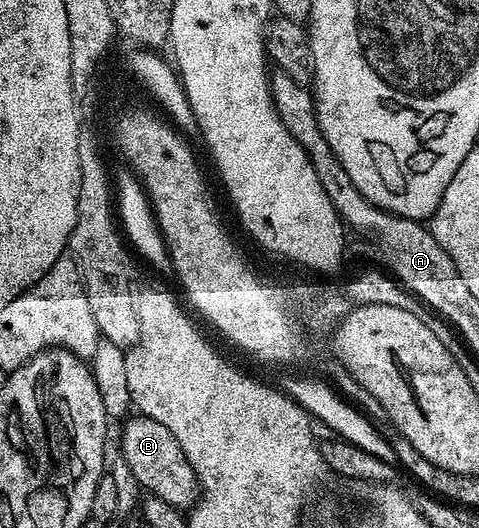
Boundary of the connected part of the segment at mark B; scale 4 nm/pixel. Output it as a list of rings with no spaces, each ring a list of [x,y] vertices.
[[[137,413],[136,418],[128,416],[123,419],[124,427],[120,430],[118,449],[124,454],[126,464],[137,478],[137,484],[151,497],[166,500],[166,504],[177,508],[191,508],[198,501],[198,483],[194,468],[190,468],[190,460],[178,448],[178,440],[174,440],[169,432],[158,420],[148,418]]]

